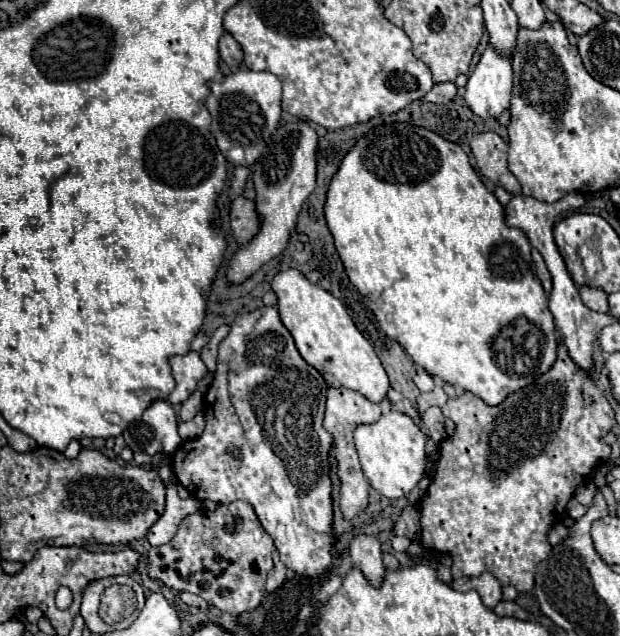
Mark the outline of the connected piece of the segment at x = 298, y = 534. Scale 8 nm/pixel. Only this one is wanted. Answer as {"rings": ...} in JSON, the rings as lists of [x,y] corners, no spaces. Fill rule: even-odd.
{"rings":[[[259,307],[239,315],[231,323],[229,335],[219,345],[217,371],[203,397],[205,431],[197,439],[185,441],[173,453],[173,473],[177,481],[195,499],[209,499],[221,505],[231,501],[249,503],[263,529],[273,537],[275,549],[287,569],[307,577],[313,589],[319,589],[319,577],[333,569],[331,537],[331,479],[329,449],[331,435],[323,429],[327,383],[297,351],[291,333],[279,319],[277,307]]]}

